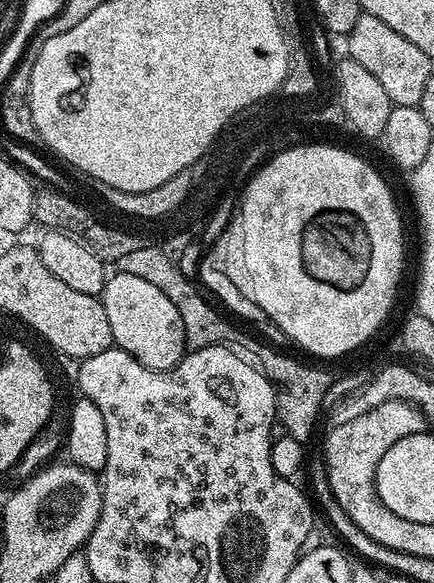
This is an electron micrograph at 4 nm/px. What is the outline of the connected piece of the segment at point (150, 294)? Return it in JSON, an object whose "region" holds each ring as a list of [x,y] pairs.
{"region":[[[113,273],[104,283],[102,301],[106,320],[110,320],[112,341],[119,349],[132,354],[146,368],[169,370],[179,364],[186,353],[182,316],[159,288],[139,276]]]}

